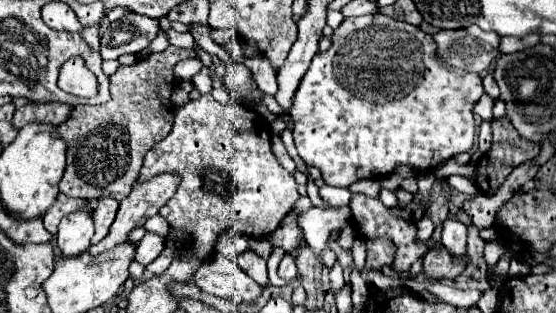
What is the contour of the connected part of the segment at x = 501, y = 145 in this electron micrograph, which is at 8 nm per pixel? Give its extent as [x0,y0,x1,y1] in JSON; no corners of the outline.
[476,119,540,195]

